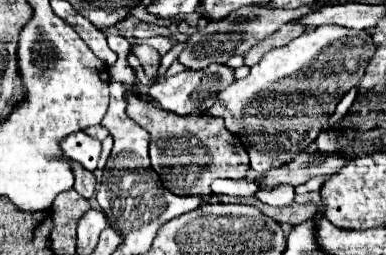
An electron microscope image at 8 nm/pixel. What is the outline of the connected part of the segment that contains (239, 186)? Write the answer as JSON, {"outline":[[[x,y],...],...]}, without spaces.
{"outline":[[[249,177],[239,179],[239,181],[217,179],[213,183],[213,195],[215,193],[225,193],[225,195],[237,195],[237,197],[255,197],[257,191],[259,191],[259,185]]]}

